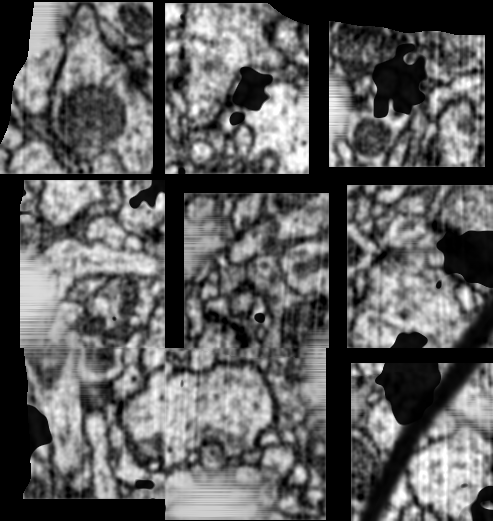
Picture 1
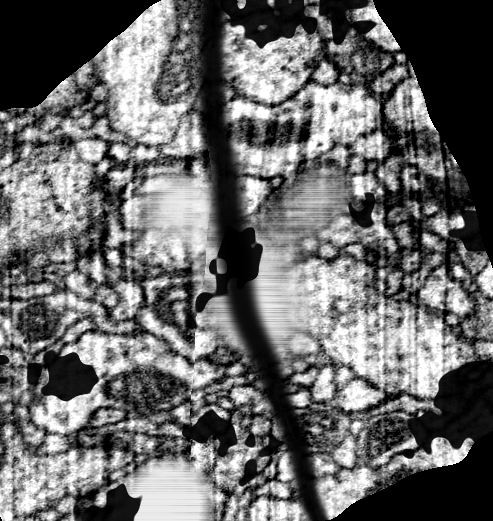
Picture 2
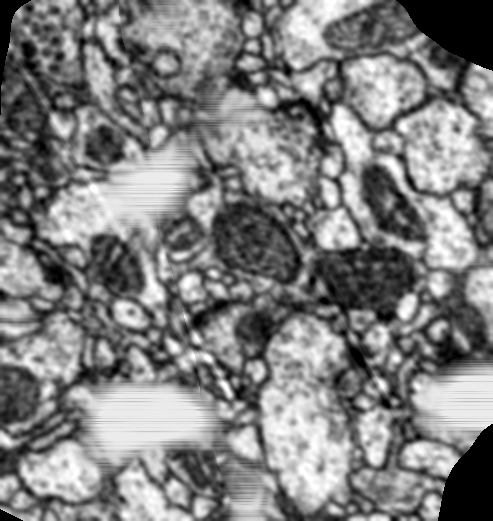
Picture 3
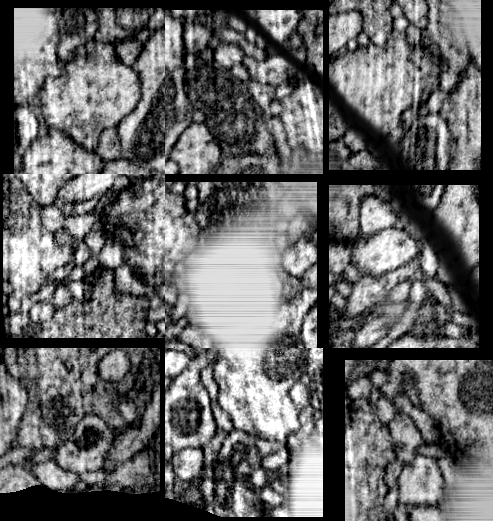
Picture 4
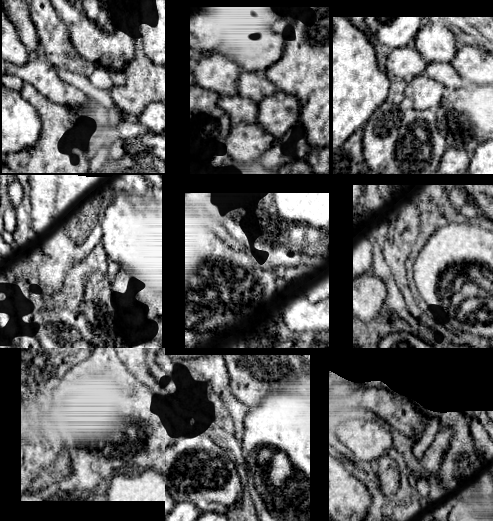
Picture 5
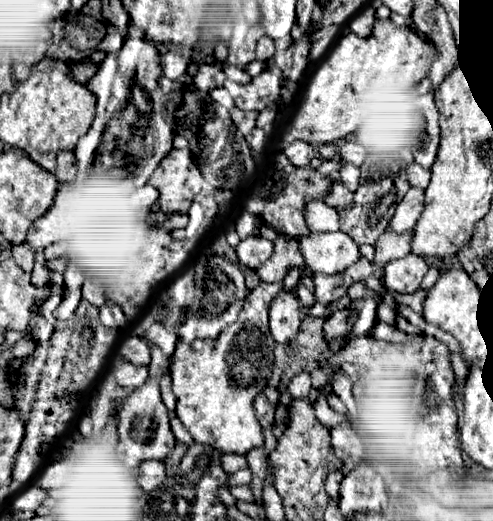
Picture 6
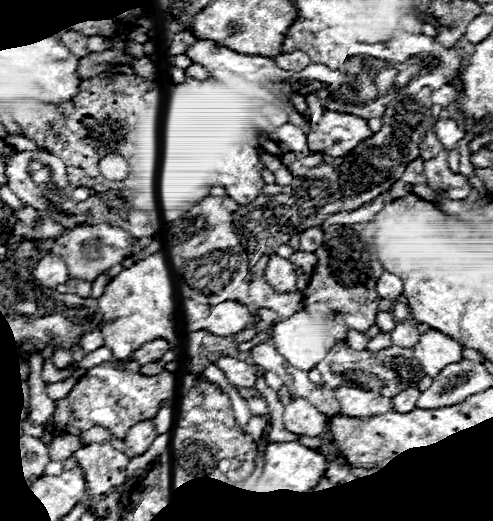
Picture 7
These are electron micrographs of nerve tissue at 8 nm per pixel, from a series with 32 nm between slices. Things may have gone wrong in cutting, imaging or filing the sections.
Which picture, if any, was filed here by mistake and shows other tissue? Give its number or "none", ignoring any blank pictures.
5

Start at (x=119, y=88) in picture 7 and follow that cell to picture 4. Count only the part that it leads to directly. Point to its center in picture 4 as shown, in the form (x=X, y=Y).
(x=59, y=355)

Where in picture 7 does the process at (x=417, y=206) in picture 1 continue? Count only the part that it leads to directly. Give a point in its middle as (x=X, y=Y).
(x=138, y=224)

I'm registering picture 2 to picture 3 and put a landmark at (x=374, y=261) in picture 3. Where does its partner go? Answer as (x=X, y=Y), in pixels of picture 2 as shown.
(x=298, y=183)

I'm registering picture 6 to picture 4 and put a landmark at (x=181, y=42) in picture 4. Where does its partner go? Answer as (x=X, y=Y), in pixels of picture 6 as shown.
(x=157, y=67)

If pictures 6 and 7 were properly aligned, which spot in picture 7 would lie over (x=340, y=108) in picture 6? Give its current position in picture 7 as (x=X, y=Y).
(x=445, y=305)

